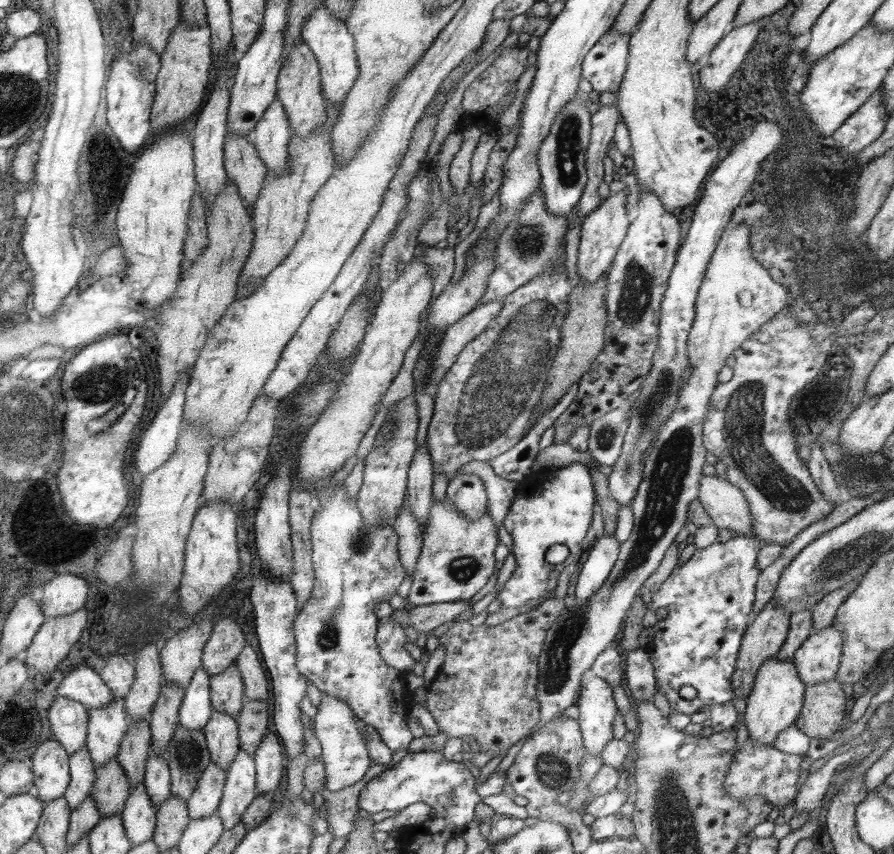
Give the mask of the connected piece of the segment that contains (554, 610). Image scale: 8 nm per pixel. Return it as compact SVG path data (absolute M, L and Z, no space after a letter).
M552 597L550 599L544 600L535 609L530 609L524 613L518 614L516 617L510 618L510 620L504 620L504 623L492 627L486 626L486 624L481 624L481 626L472 626L470 620L464 622L455 623L450 630L446 632L442 637L439 638L439 646L444 646L445 658L444 662L438 670L436 678L432 681L430 686L427 688L427 698L426 709L428 712L434 716L436 719L437 725L439 726L439 733L436 736L429 738L420 738L413 740L411 742L412 753L422 753L422 752L443 752L444 744L448 738L462 738L463 736L474 736L480 745L479 753L490 754L490 756L498 756L500 752L508 752L510 747L518 742L521 738L524 738L539 721L539 703L536 692L538 692L539 685L539 657L543 652L544 644L546 643L547 633L550 631L551 627L556 623L556 620L559 618L560 614L564 612L565 604L564 598L556 599Z

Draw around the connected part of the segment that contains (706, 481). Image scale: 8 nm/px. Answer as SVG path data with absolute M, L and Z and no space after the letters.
M704 475L698 500L719 530L731 530L732 535L755 535L753 514L747 497L731 481L719 475Z

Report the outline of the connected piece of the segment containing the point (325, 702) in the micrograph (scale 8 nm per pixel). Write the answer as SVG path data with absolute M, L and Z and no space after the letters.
M322 693L322 701L313 724L316 738L322 746L322 761L326 767L325 787L330 791L337 791L362 780L370 768L370 758L352 709L340 699Z

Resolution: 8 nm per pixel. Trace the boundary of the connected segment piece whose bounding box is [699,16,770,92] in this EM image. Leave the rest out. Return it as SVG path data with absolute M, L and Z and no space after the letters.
M769 17L733 28L710 51L708 64L699 72L701 86L706 92L722 90L730 82L734 72L740 68L740 64L748 56L754 40L758 38L760 26L764 26Z

